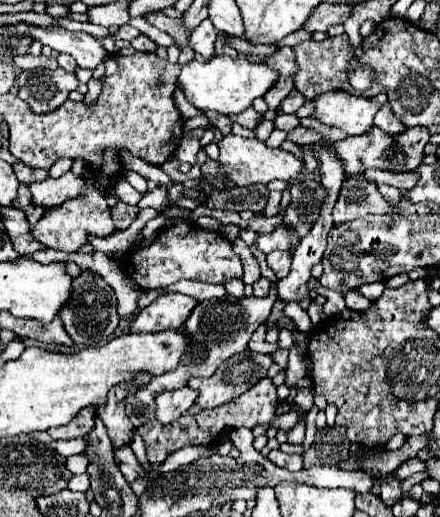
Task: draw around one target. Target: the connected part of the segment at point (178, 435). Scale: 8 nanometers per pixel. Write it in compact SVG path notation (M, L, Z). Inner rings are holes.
M263 377L255 387L245 391L239 399L225 403L223 407L201 409L201 407L193 405L175 423L169 423L169 425L155 423L155 439L143 439L145 447L147 447L147 459L149 459L151 465L159 465L173 451L183 449L185 445L209 445L209 443L213 443L219 437L221 431L237 429L237 427L253 429L259 423L269 423L275 417L275 401L277 401L277 393L275 393L273 381L269 377Z

